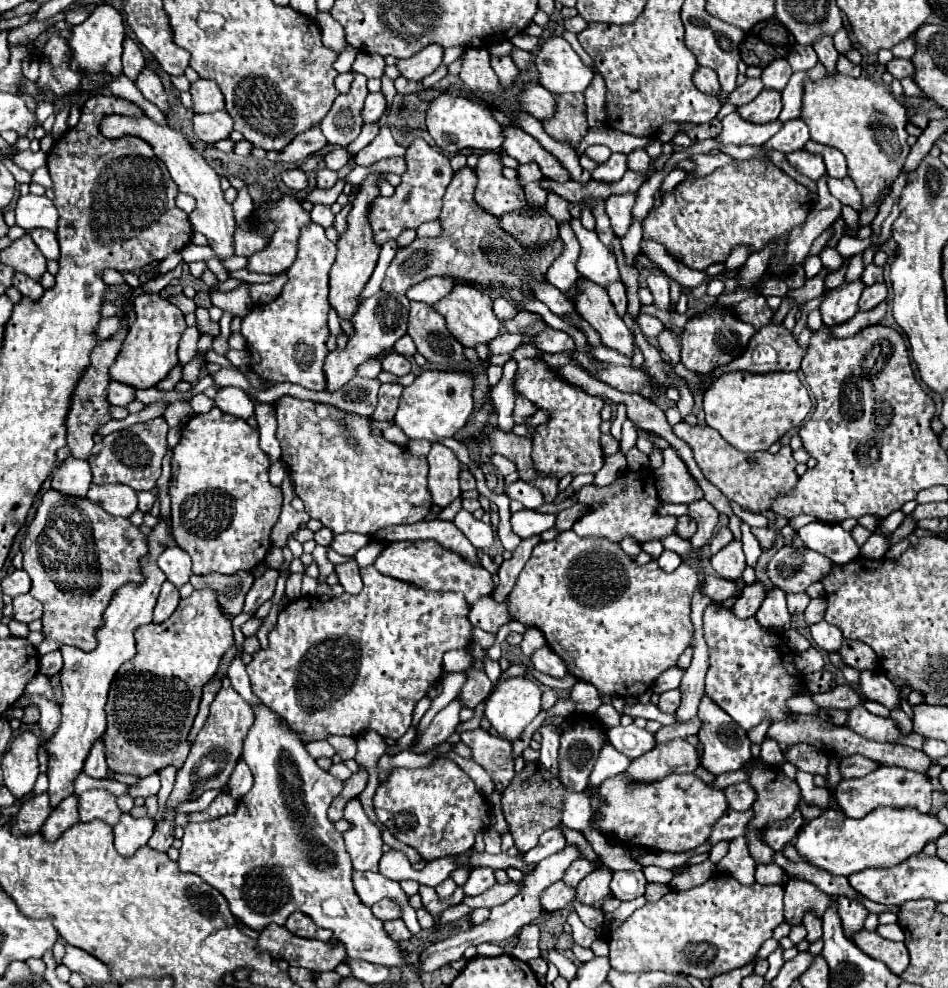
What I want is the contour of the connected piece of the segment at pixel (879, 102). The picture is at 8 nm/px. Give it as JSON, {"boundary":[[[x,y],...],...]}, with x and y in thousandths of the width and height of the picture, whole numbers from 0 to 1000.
{"boundary":[[[871,77],[863,83],[848,85],[848,99],[846,99],[846,121],[854,132],[854,140],[859,144],[884,150],[895,164],[895,178],[901,182],[907,198],[909,198],[909,213],[928,204],[932,194],[941,190],[943,182],[951,176],[956,158],[960,148],[956,146],[956,109],[949,101],[945,101],[932,85],[924,85],[916,77],[897,79],[897,77]]]}

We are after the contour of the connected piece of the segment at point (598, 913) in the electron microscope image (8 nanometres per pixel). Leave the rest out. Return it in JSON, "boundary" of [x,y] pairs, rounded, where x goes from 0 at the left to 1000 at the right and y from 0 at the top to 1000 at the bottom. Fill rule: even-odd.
{"boundary":[[[605,911],[603,915],[605,915],[612,931],[614,931],[620,939],[629,939],[629,937],[633,937],[633,935],[637,933],[637,923],[635,923],[635,921],[627,921],[624,917],[610,915],[610,911]]]}

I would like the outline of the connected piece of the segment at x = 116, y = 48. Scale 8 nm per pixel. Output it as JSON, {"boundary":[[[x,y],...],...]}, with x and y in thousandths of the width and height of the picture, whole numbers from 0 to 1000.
{"boundary":[[[103,4],[99,12],[82,26],[76,28],[74,36],[74,49],[76,49],[76,67],[82,71],[89,71],[86,75],[86,91],[97,93],[108,87],[108,81],[101,77],[101,73],[112,71],[116,75],[129,73],[129,43],[131,43],[131,18],[129,12],[122,10],[118,4]]]}

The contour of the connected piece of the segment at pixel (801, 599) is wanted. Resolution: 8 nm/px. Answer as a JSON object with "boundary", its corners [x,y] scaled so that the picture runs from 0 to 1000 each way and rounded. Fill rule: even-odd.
{"boundary":[[[844,599],[844,601],[831,601],[829,607],[831,607],[831,619],[833,619],[833,621],[848,619],[850,613],[852,613],[852,609],[854,609],[854,605],[852,605],[850,599]]]}

